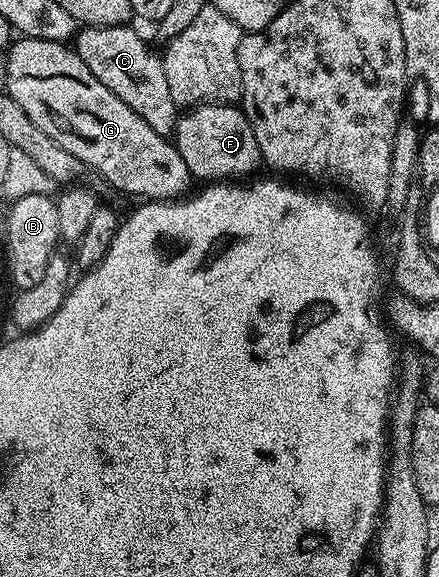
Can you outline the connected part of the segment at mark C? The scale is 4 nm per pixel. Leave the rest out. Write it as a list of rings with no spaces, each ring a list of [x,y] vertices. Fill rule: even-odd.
[[[122,24],[121,26],[105,26],[104,28],[78,29],[73,40],[75,52],[93,70],[93,78],[101,82],[101,86],[108,88],[129,110],[141,114],[157,134],[170,137],[175,130],[175,123],[181,115],[180,109],[173,102],[173,94],[169,91],[169,81],[165,79],[165,66],[162,55],[154,52],[137,33],[134,27]]]

